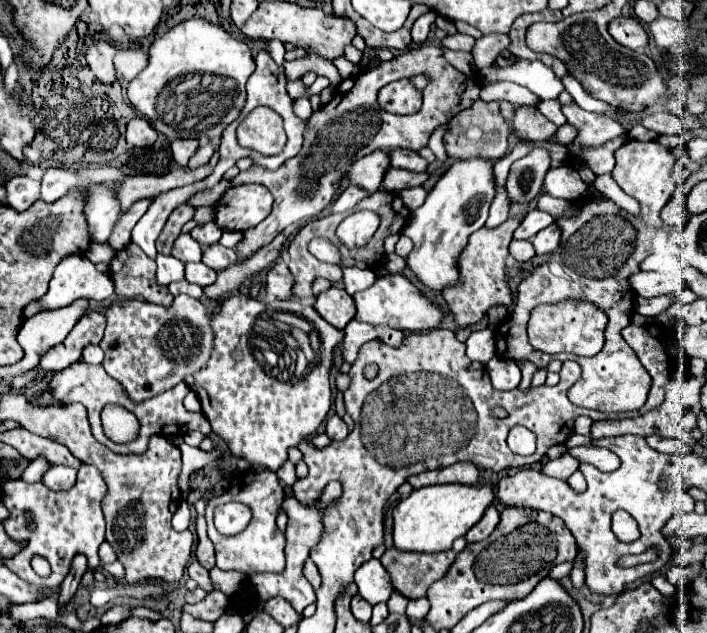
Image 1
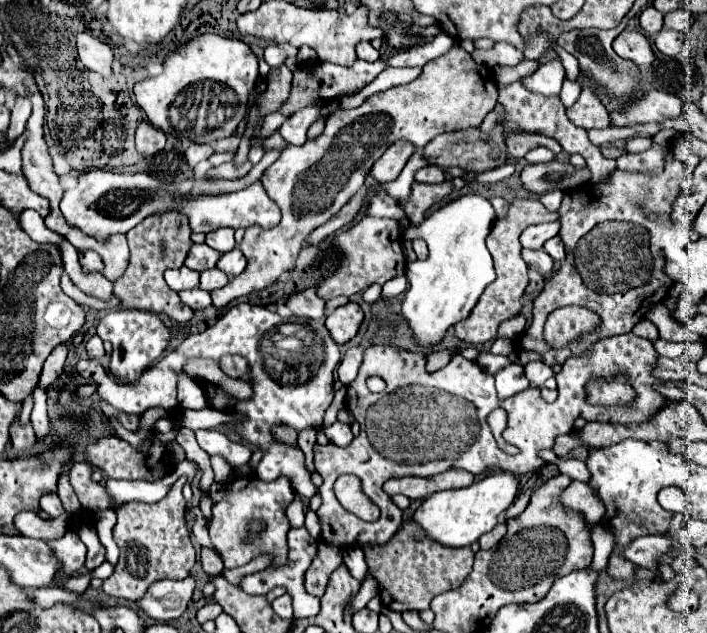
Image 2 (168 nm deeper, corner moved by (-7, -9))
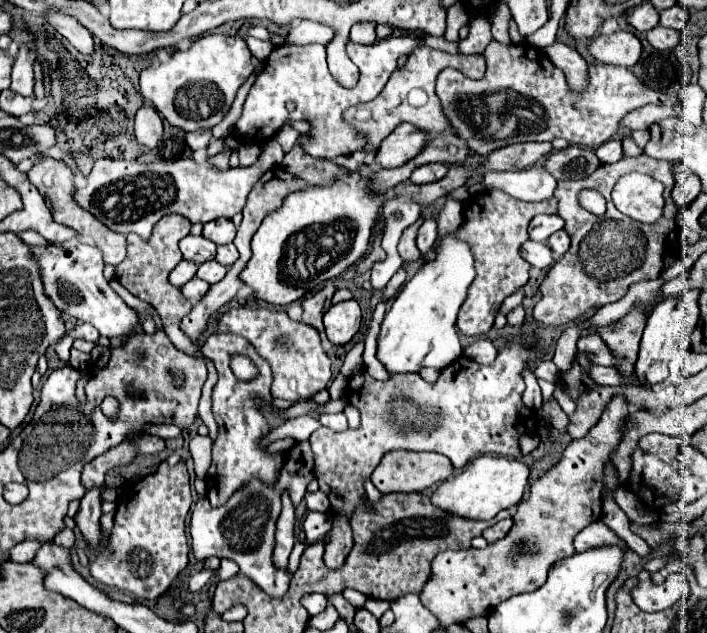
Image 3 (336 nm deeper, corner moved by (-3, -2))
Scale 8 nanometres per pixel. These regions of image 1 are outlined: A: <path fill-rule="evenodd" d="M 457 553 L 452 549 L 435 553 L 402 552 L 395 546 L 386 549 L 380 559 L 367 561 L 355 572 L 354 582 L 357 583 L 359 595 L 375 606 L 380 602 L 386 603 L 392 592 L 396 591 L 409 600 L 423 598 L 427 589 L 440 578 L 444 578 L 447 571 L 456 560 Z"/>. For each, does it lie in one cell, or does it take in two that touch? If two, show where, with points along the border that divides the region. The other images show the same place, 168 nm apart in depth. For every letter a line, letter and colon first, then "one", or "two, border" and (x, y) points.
A: two, border (380, 559), (380, 564), (388, 575), (394, 590)

